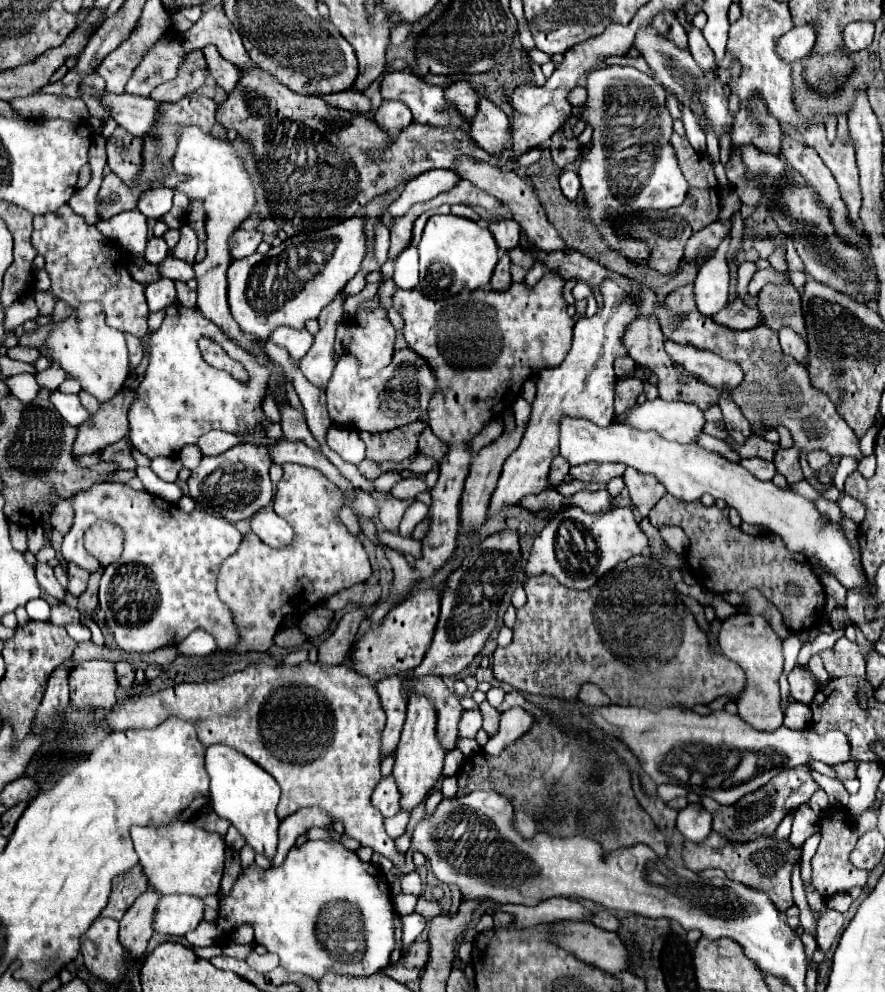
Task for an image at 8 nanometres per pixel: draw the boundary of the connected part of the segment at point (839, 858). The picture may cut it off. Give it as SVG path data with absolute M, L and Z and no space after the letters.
M832 808L824 818L822 818L822 840L820 846L812 858L812 878L808 886L818 892L824 900L838 894L838 892L850 892L854 886L864 886L868 880L868 870L856 868L850 864L850 852L856 846L856 834L850 828L850 816L842 808Z

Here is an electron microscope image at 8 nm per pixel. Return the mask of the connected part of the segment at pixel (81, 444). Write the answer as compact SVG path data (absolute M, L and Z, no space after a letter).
M128 390L124 394L114 396L104 402L92 418L92 424L82 424L78 428L78 436L72 448L72 456L96 454L110 444L116 444L128 434L128 408L134 400L134 392Z

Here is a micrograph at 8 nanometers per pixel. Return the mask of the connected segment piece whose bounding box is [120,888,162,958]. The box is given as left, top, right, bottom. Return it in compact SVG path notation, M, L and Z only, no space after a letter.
M148 888L136 898L130 910L120 920L120 942L132 958L140 958L146 952L148 940L152 938L152 916L156 914L156 904L162 894L156 894L154 888Z

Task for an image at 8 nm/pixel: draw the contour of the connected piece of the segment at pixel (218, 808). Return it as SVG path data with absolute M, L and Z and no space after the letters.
M220 744L206 750L206 770L210 774L210 800L214 812L220 818L226 818L256 854L264 854L268 860L272 860L276 856L280 824L276 816L280 786L276 780L244 754Z

